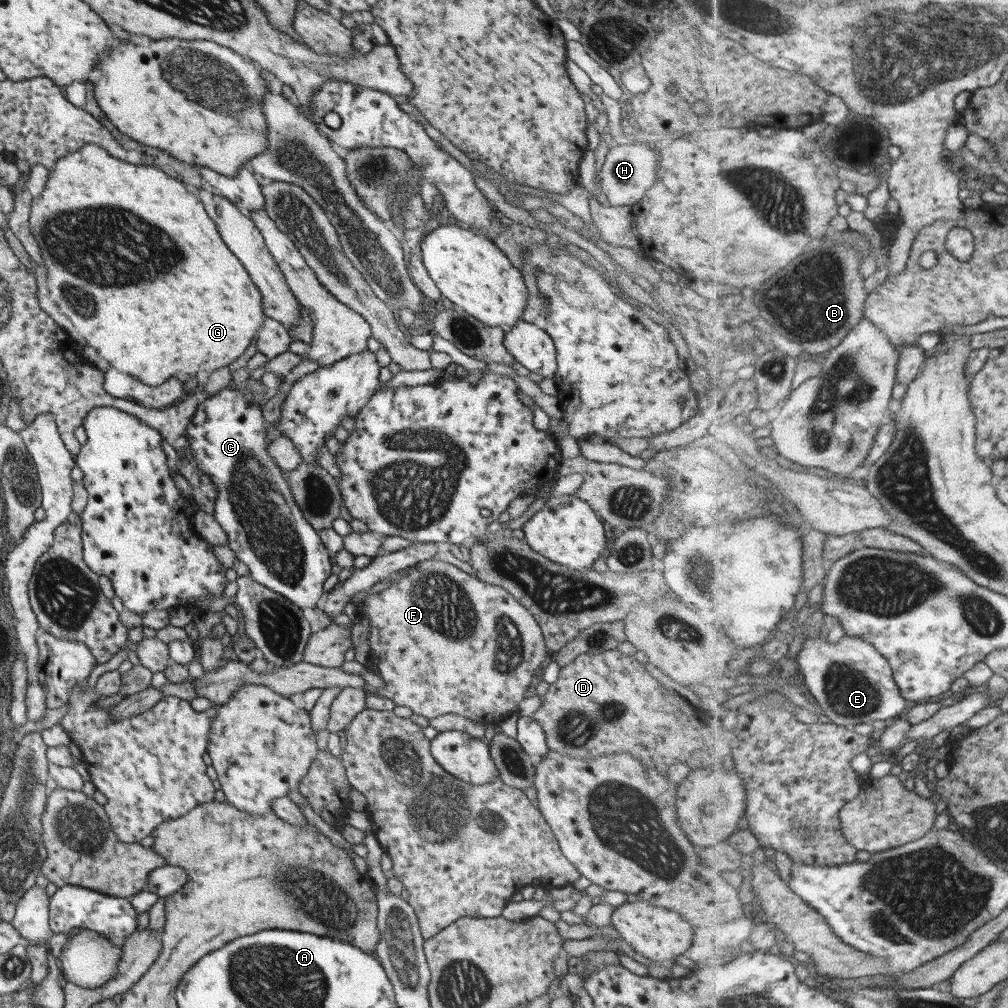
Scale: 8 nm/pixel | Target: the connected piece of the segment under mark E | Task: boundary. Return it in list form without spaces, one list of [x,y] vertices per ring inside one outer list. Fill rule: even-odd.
[[[814,635],[808,637],[803,643],[797,657],[800,673],[810,694],[817,701],[824,714],[832,723],[838,726],[851,727],[875,720],[889,720],[889,718],[902,717],[906,712],[907,700],[903,698],[901,689],[894,678],[891,663],[875,649],[874,644],[863,640],[859,636],[845,635],[839,642],[831,643],[820,640]]]

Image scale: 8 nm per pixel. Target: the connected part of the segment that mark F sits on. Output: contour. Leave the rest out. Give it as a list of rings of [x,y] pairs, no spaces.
[[[432,558],[410,566],[405,576],[401,575],[401,571],[396,571],[394,574],[390,574],[390,578],[397,579],[397,581],[377,593],[369,593],[364,600],[356,604],[360,618],[364,616],[369,618],[368,641],[370,652],[366,667],[372,670],[385,683],[383,688],[379,690],[374,690],[365,685],[362,690],[364,694],[377,694],[381,698],[387,698],[387,700],[393,702],[395,707],[407,707],[413,714],[426,719],[433,719],[445,714],[455,714],[469,719],[473,723],[479,723],[481,720],[491,722],[495,718],[497,722],[502,724],[505,717],[515,714],[517,704],[526,698],[524,694],[531,682],[531,677],[534,673],[539,672],[541,663],[545,662],[545,657],[550,654],[544,645],[542,632],[534,616],[504,588],[483,582],[453,565]]]

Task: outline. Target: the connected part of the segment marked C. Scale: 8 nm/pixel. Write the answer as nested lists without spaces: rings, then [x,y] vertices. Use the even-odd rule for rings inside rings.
[[[225,388],[221,389],[219,393],[215,393],[215,395],[203,397],[203,401],[196,406],[193,416],[187,423],[186,439],[191,456],[185,458],[193,461],[193,463],[200,468],[200,472],[202,474],[209,475],[212,481],[211,486],[217,487],[217,497],[213,501],[215,503],[212,514],[213,518],[215,518],[215,520],[219,523],[219,526],[223,529],[223,532],[227,535],[226,545],[235,553],[239,562],[243,562],[243,564],[247,566],[249,577],[255,582],[258,582],[261,586],[276,592],[276,594],[281,595],[283,598],[286,598],[289,602],[292,602],[300,609],[313,609],[316,607],[316,603],[321,602],[321,599],[325,594],[323,592],[323,581],[332,574],[331,556],[328,550],[323,546],[323,544],[321,544],[318,531],[311,528],[311,525],[303,518],[299,507],[294,503],[293,497],[291,496],[290,490],[288,489],[288,485],[286,484],[280,468],[273,463],[273,459],[271,459],[271,456],[267,454],[266,448],[271,442],[269,439],[265,438],[265,428],[267,424],[261,417],[261,407],[254,405],[254,403],[255,400],[252,405],[247,406],[245,401],[243,401],[242,391],[237,391],[235,389]]]

